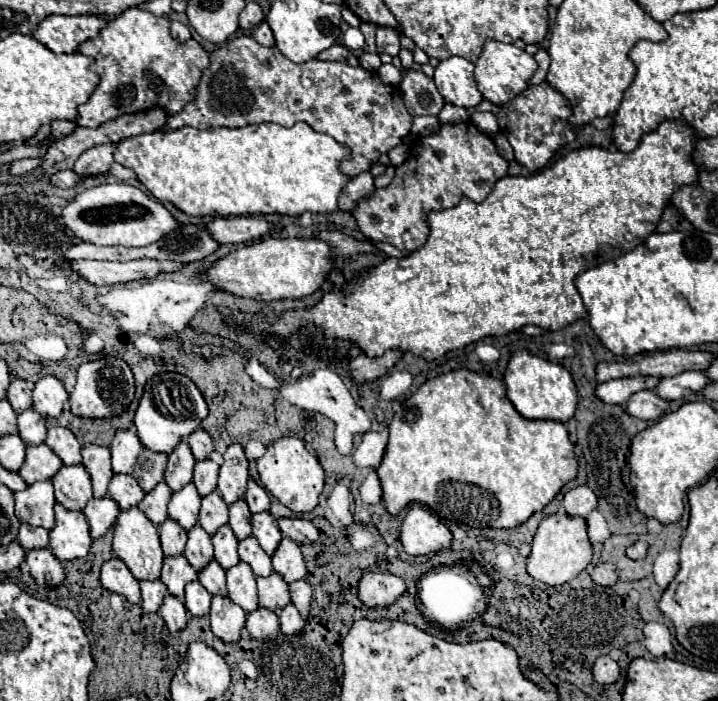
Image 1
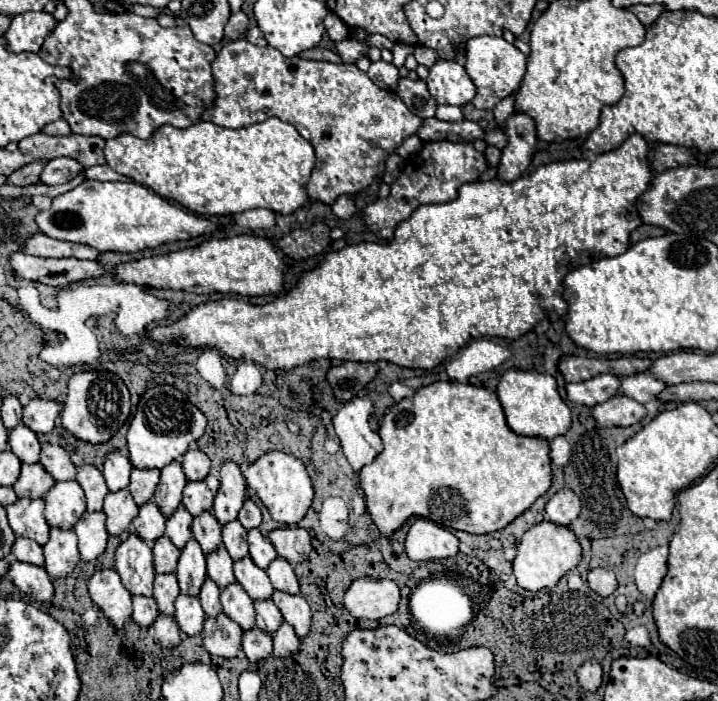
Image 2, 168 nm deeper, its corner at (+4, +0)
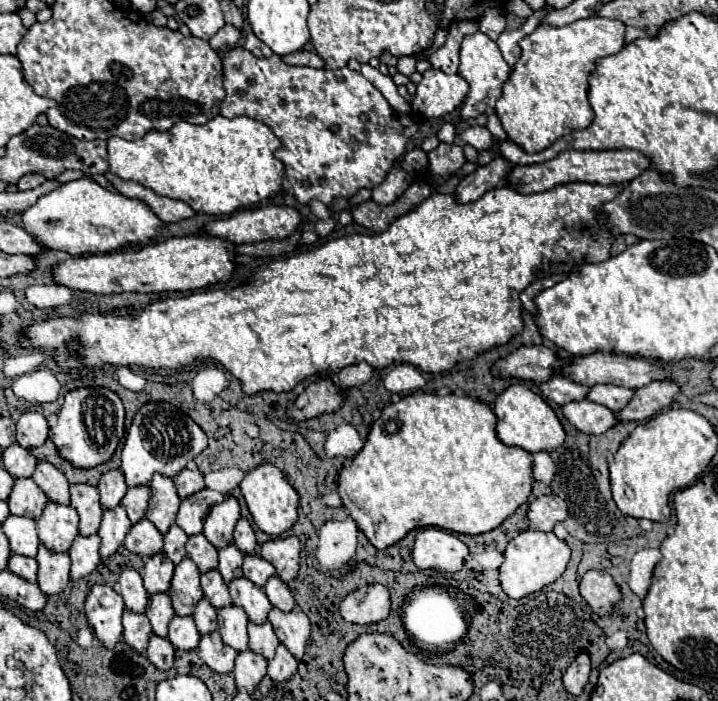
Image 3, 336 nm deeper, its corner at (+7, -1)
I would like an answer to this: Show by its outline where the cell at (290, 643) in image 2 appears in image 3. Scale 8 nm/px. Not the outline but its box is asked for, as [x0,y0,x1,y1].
[267,644,297,682]

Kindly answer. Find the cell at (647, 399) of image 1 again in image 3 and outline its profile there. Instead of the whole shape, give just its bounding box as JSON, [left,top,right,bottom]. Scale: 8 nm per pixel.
[563,400,619,434]

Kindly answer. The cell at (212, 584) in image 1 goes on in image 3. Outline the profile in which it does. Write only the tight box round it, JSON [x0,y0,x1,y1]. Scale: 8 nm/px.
[193,598,217,634]

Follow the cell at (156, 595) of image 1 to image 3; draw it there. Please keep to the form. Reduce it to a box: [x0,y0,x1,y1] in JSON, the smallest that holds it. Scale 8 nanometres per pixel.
[123,610,151,652]

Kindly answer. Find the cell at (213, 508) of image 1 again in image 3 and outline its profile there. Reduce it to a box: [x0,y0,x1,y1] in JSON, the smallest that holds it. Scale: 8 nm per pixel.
[187,532,217,572]

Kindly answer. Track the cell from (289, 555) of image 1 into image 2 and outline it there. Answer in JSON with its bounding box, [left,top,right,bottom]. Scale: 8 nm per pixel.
[266,559,300,595]

